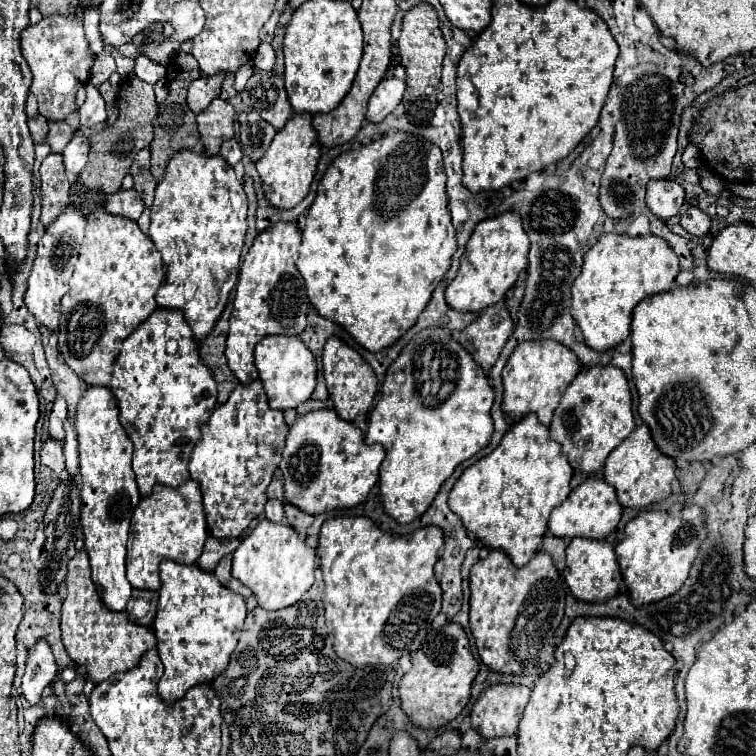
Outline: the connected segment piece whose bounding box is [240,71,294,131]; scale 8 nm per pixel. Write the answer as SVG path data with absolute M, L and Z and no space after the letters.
M254 71L254 75L248 79L246 89L240 95L248 109L258 111L260 117L278 131L288 123L294 113L286 97L284 79L274 73Z

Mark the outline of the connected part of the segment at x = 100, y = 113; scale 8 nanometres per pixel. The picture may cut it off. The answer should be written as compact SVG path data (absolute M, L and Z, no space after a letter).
M86 85L86 101L84 105L80 107L80 123L82 125L98 125L98 123L104 123L106 121L106 109L104 109L104 99L100 95L100 91L94 87L94 85Z

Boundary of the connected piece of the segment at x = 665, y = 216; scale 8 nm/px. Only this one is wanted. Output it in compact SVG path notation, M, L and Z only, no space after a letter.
M668 179L648 183L646 207L658 219L668 221L670 217L678 215L682 203L684 203L684 187L680 183Z

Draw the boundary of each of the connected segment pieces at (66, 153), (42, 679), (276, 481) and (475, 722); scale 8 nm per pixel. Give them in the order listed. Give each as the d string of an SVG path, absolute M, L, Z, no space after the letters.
M74 135L74 139L66 145L66 149L62 151L62 159L64 159L64 169L72 175L80 175L80 171L86 165L88 159L88 139Z
M38 641L26 661L26 671L22 677L22 697L30 705L36 705L44 689L52 683L54 675L56 675L56 663L52 657L52 649L46 641Z
M276 473L274 475L274 479L270 481L270 485L268 485L268 489L266 489L266 497L270 499L282 499L282 495L284 495L284 487L282 487L282 475L280 473Z
M492 685L472 705L472 729L484 739L516 735L518 721L530 699L524 685Z

